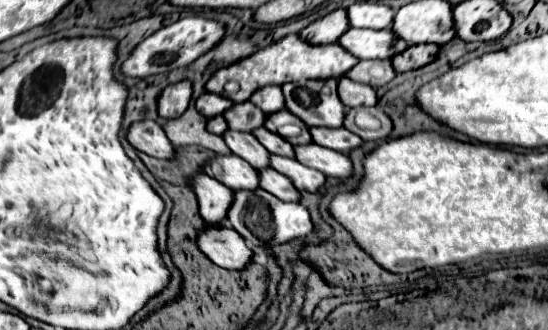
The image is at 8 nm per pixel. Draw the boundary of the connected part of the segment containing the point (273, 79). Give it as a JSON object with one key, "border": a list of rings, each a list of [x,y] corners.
{"border":[[[285,36],[281,38],[279,42],[255,52],[253,56],[245,58],[245,60],[239,60],[227,68],[221,68],[215,72],[215,76],[211,76],[211,80],[205,84],[205,90],[207,92],[213,92],[213,94],[221,94],[227,98],[227,92],[225,92],[225,84],[229,80],[235,80],[241,88],[239,92],[231,94],[229,98],[235,100],[235,102],[245,102],[251,98],[251,94],[255,94],[259,88],[263,86],[269,86],[269,84],[275,84],[275,86],[281,86],[281,84],[287,84],[287,82],[299,82],[299,80],[327,80],[327,78],[341,78],[345,76],[355,64],[359,62],[359,58],[347,54],[345,48],[341,48],[339,44],[325,44],[325,46],[313,46],[313,44],[307,44],[303,42],[299,36]]]}

